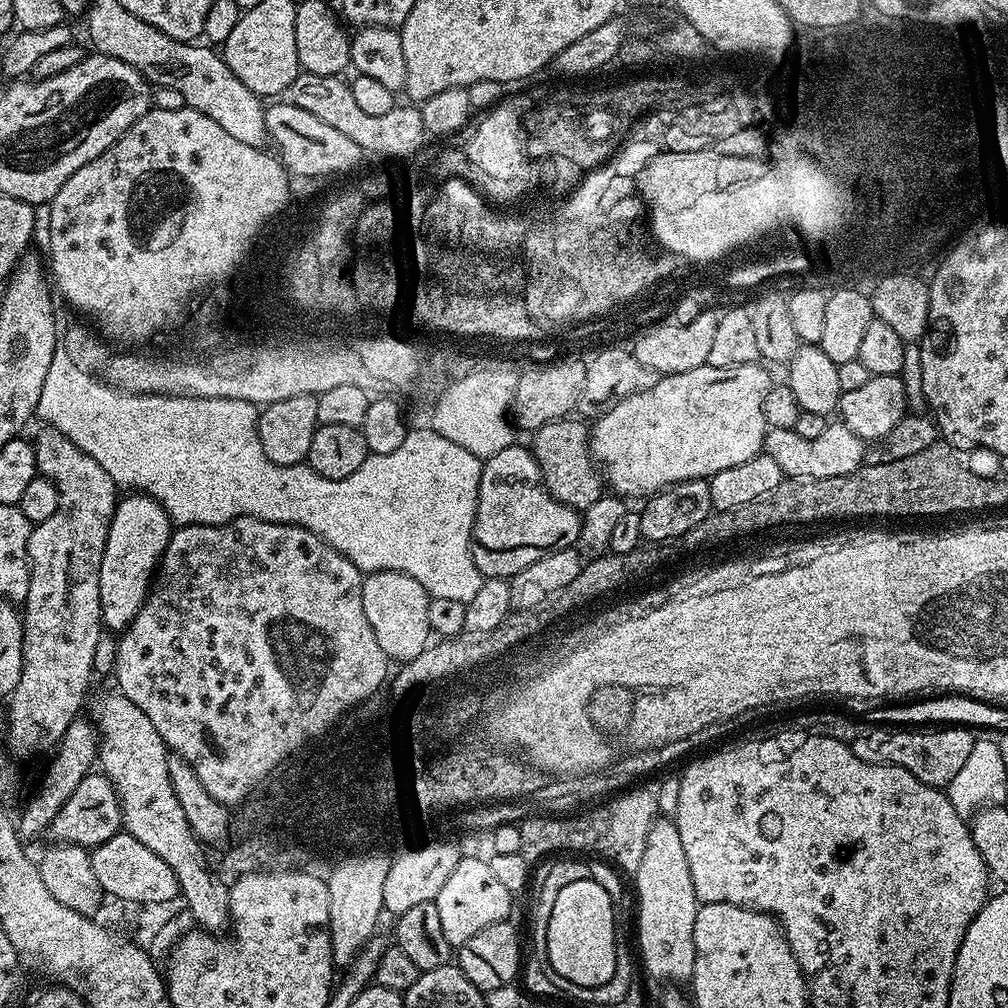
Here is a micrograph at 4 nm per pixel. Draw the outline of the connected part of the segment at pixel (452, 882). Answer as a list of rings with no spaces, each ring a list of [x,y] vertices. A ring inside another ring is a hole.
[[[465,855],[454,866],[454,874],[446,878],[442,890],[438,890],[435,898],[438,918],[442,922],[442,934],[446,934],[446,942],[459,946],[470,942],[478,930],[486,930],[486,926],[494,926],[498,922],[508,920],[512,912],[514,894],[506,890],[506,886],[490,870],[488,860],[479,860],[476,856]]]

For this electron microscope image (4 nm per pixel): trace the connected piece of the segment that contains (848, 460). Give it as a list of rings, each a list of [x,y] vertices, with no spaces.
[[[829,422],[819,438],[802,438],[795,428],[769,428],[764,438],[764,452],[778,462],[785,477],[834,478],[835,475],[850,474],[865,463],[865,451],[865,441],[858,439],[843,422]]]

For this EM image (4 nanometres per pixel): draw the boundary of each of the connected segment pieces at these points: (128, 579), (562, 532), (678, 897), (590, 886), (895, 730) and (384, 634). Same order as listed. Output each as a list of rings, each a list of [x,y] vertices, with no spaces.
[[[124,494],[117,499],[98,574],[100,618],[107,631],[119,634],[134,622],[173,531],[172,519],[152,496]]]
[[[513,442],[506,450],[498,450],[498,454],[487,457],[483,465],[478,486],[478,506],[472,527],[472,557],[481,576],[511,578],[526,566],[530,566],[530,562],[538,562],[538,558],[546,558],[546,554],[566,550],[579,541],[581,513],[558,502],[558,498],[548,492],[540,464],[532,455],[531,447],[519,448],[519,443]]]
[[[660,818],[653,823],[634,880],[636,900],[640,903],[638,956],[643,971],[645,968],[656,980],[691,981],[696,961],[694,918],[698,901],[694,894],[694,878],[690,878],[690,862],[686,862],[686,849],[682,847],[675,821]]]
[[[593,880],[571,882],[559,891],[546,930],[549,964],[576,986],[598,987],[614,978],[616,969],[616,908],[617,905]]]
[[[870,726],[850,744],[852,753],[862,762],[902,766],[922,783],[932,788],[947,789],[948,783],[962,770],[977,737],[965,726]]]
[[[370,572],[364,576],[362,586],[362,610],[366,610],[366,618],[374,629],[374,636],[378,638],[378,646],[388,655],[389,661],[405,662],[417,658],[430,644],[433,635],[430,626],[430,597],[427,588],[422,586],[420,580],[410,578],[410,574],[401,572]]]

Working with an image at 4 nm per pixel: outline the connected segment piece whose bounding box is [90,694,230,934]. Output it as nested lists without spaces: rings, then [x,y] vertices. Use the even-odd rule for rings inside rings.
[[[113,694],[113,696],[93,695],[90,700],[92,713],[90,719],[96,726],[98,737],[98,768],[101,773],[108,777],[109,782],[116,792],[120,801],[120,814],[123,831],[130,833],[146,850],[154,850],[170,870],[174,870],[174,878],[178,878],[180,896],[188,903],[188,912],[197,920],[199,927],[205,932],[220,934],[230,924],[230,898],[229,887],[218,882],[214,878],[210,860],[204,857],[205,845],[197,840],[186,822],[186,813],[182,811],[182,805],[178,798],[174,798],[174,786],[170,786],[170,770],[168,769],[169,750],[162,742],[158,730],[154,730],[154,722],[130,702],[130,698]]]

